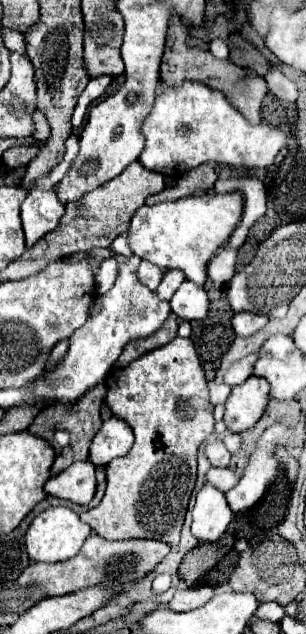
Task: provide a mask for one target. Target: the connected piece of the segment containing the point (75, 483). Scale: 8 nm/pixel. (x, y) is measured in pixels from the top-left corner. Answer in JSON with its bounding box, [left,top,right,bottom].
[44,460,96,504]

